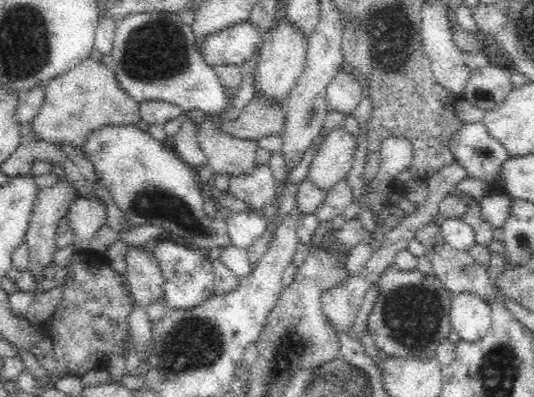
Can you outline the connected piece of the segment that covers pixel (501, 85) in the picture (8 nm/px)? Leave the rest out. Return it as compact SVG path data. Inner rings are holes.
M494 65L474 72L464 88L464 99L485 112L496 110L515 89L511 74L512 70Z

